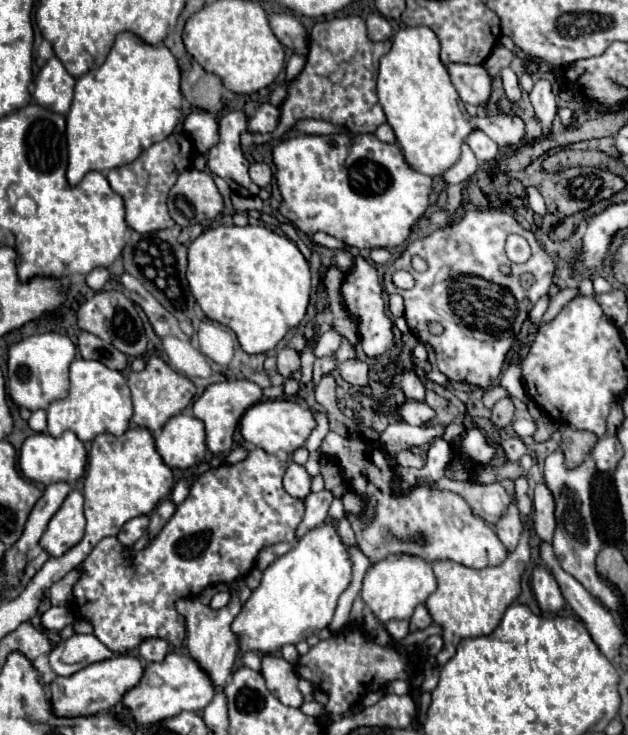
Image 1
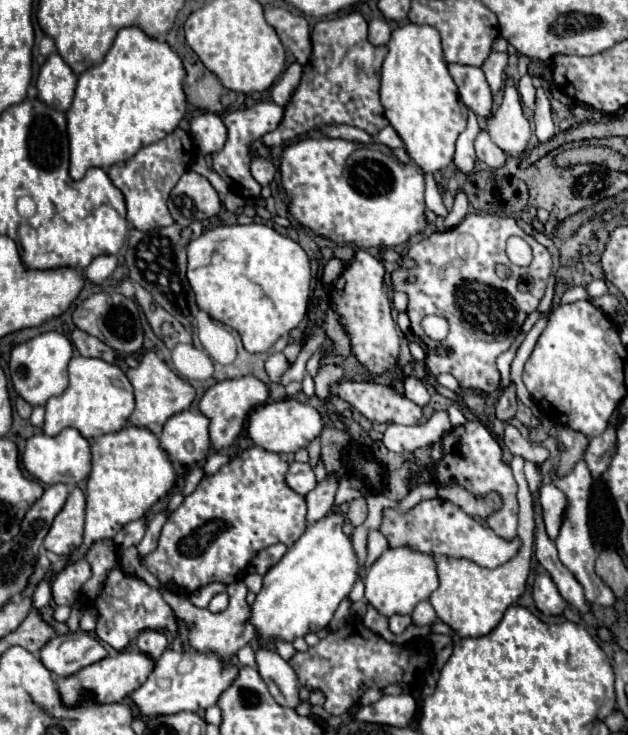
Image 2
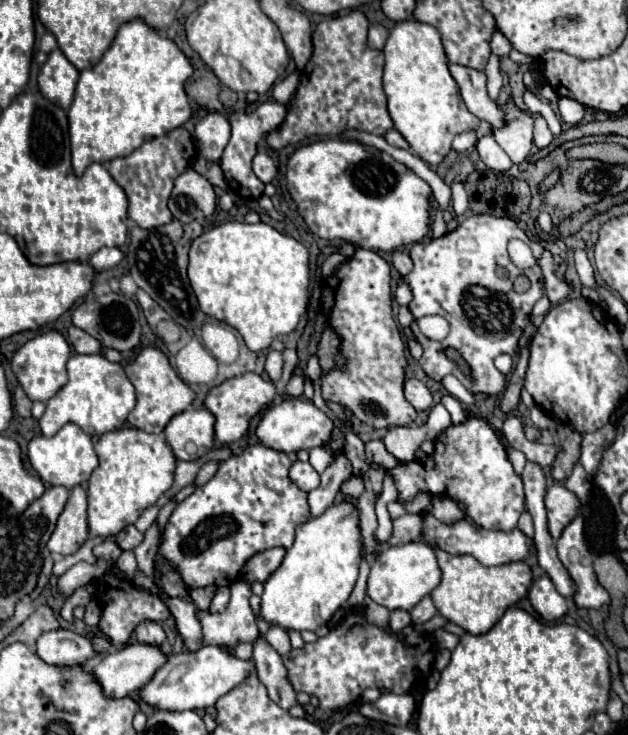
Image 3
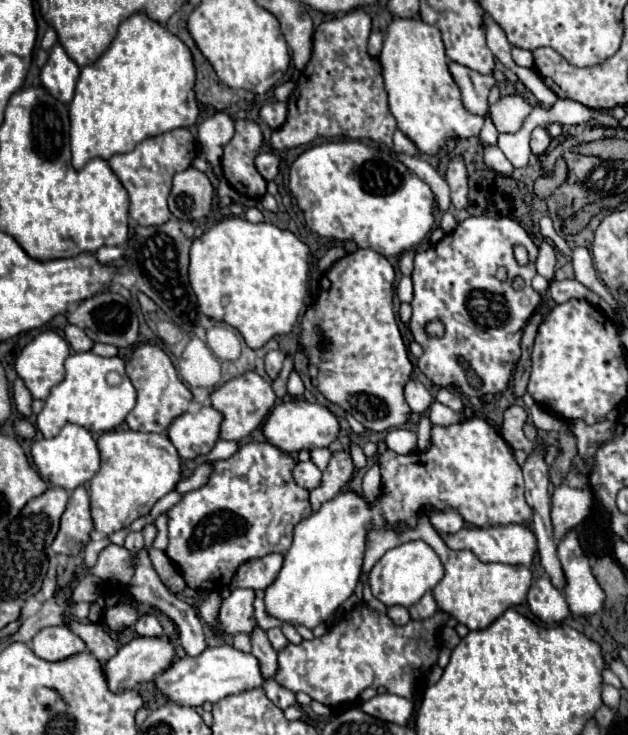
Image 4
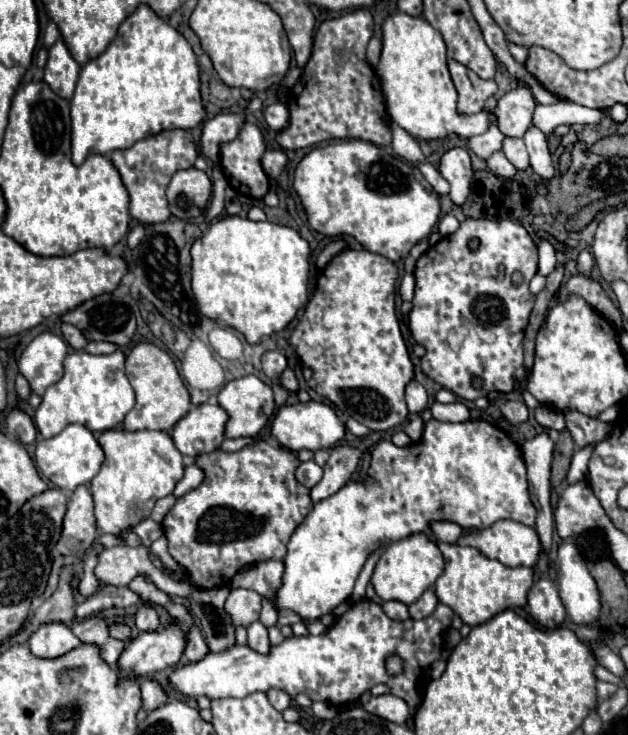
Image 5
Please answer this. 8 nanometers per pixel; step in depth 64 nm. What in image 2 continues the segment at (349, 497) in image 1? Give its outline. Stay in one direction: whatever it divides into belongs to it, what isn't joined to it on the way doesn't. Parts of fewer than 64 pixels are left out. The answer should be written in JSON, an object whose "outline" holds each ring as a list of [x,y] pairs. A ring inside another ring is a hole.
{"outline":[[[364,496],[348,502],[348,514],[346,516],[350,518],[350,522],[354,526],[360,526],[366,520],[366,514],[368,514],[368,510],[366,510],[366,498]]]}

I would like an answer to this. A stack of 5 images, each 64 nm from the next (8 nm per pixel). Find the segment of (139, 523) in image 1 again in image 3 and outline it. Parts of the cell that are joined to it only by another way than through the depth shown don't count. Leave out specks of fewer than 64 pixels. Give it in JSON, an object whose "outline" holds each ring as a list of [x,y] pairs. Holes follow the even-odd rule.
{"outline":[[[130,524],[130,526],[126,526],[124,530],[118,532],[116,544],[118,544],[122,550],[134,550],[134,548],[142,542],[142,538],[144,538],[144,534],[138,532],[138,528],[136,528],[134,524]]]}

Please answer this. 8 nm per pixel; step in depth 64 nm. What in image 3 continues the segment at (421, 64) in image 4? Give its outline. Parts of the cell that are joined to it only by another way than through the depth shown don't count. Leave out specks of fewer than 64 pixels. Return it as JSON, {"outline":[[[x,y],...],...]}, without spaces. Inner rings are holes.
{"outline":[[[404,20],[394,26],[386,46],[384,64],[384,94],[388,100],[388,114],[394,128],[410,144],[412,152],[428,166],[438,166],[452,150],[456,134],[478,126],[478,118],[466,110],[460,100],[460,90],[448,72],[448,60],[434,26],[418,20]]]}

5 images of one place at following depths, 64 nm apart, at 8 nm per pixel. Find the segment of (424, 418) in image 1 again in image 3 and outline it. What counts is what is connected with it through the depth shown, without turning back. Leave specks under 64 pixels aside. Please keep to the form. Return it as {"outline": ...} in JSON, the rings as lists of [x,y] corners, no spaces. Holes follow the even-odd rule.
{"outline":[[[358,248],[352,258],[348,258],[336,272],[326,280],[324,286],[324,310],[330,316],[330,326],[342,338],[342,354],[346,356],[346,366],[332,370],[322,376],[322,396],[324,400],[338,402],[348,408],[360,422],[372,428],[390,428],[390,426],[408,426],[418,418],[414,406],[404,398],[404,344],[400,330],[392,318],[392,288],[390,288],[390,266],[372,250]]]}

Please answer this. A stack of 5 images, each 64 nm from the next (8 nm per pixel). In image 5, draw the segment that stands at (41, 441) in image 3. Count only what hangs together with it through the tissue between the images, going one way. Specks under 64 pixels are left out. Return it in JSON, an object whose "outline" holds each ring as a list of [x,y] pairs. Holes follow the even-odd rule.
{"outline":[[[70,424],[58,436],[36,442],[34,456],[36,456],[36,466],[40,468],[42,476],[48,478],[54,486],[68,492],[76,490],[80,484],[88,484],[96,476],[104,460],[104,452],[100,444],[96,442],[94,434],[82,424]]]}

